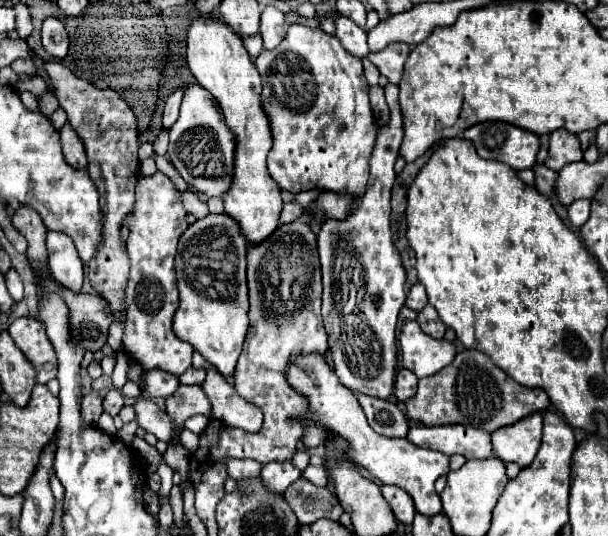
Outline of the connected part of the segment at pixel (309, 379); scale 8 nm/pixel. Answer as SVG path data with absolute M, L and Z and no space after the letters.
M317 352L295 358L287 366L285 378L287 378L287 384L291 384L291 388L295 392L299 392L301 396L307 398L309 412L315 414L315 420L323 426L327 436L331 436L331 438L339 436L347 442L345 454L359 468L369 470L383 484L393 484L393 486L403 488L413 498L415 510L419 514L435 516L441 512L441 500L439 500L439 494L435 492L435 482L439 476L449 472L449 456L447 454L437 452L437 450L419 448L413 442L409 442L407 438L401 440L401 438L387 438L387 436L375 434L371 430L371 426L367 424L365 412L359 406L357 396L339 382L329 360Z

